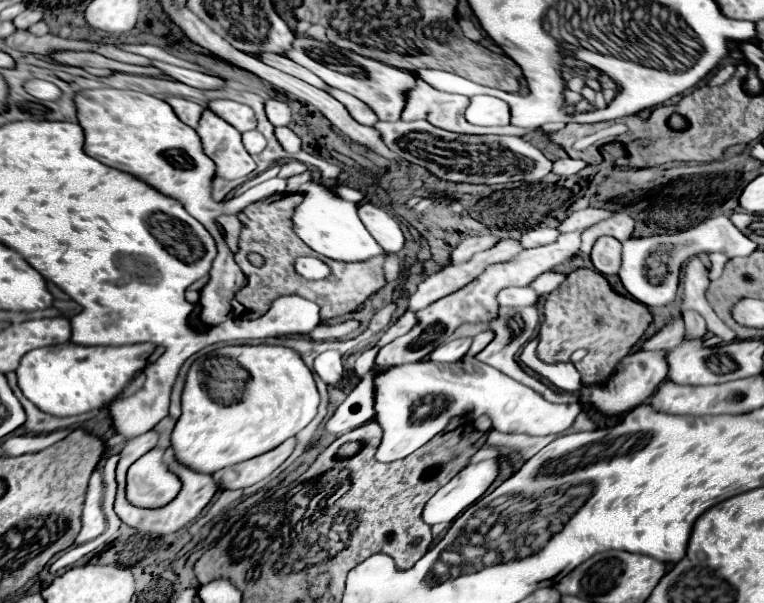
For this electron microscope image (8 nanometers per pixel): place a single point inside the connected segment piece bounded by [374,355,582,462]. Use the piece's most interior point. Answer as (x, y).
(414, 402)

